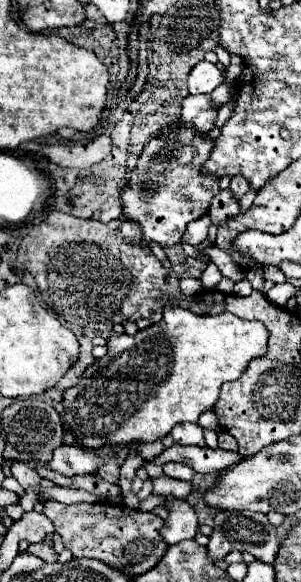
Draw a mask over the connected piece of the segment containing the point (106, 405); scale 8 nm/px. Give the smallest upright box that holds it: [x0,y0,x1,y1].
[62,304,268,448]

